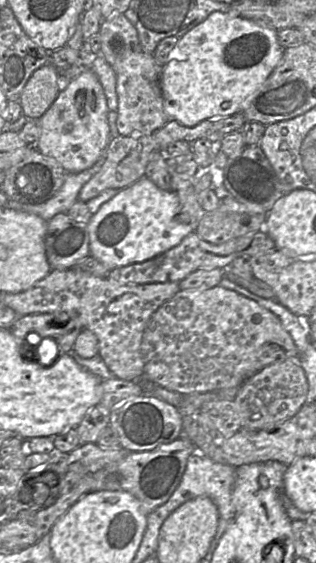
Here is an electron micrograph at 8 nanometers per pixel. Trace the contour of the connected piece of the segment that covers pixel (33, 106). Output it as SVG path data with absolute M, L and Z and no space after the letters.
M49 63L31 75L19 99L23 115L39 119L45 114L60 92L58 79L59 74Z

